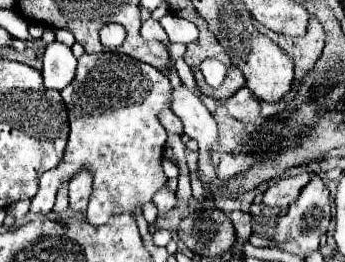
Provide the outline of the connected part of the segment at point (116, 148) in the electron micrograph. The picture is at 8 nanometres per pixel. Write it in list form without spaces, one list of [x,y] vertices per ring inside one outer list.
[[[95,53],[95,55],[81,55],[77,65],[75,79],[61,91],[61,97],[67,105],[69,113],[69,143],[59,167],[45,171],[39,177],[39,191],[31,199],[33,213],[49,213],[55,203],[55,195],[61,181],[69,181],[81,167],[89,167],[95,175],[93,179],[93,193],[89,199],[87,221],[93,225],[103,225],[113,213],[133,211],[141,207],[141,203],[151,201],[151,197],[165,185],[167,177],[161,169],[163,159],[163,145],[167,139],[167,131],[161,127],[157,113],[169,107],[171,83],[169,79],[155,67],[135,61],[127,55],[119,53]]]

